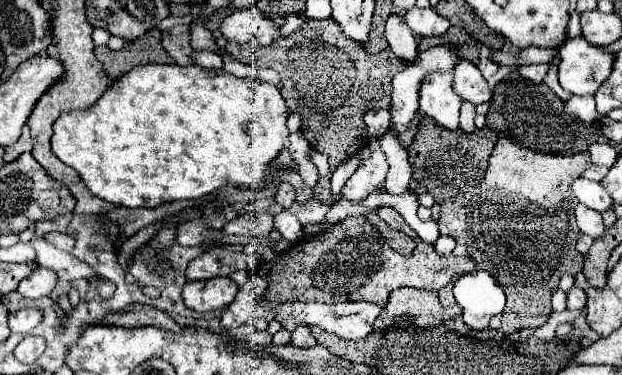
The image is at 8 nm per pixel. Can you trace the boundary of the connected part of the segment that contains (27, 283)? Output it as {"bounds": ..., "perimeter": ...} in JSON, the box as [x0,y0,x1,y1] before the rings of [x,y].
{"bounds":[16,266,58,298],"perimeter":[[[36,266],[32,270],[32,274],[18,284],[16,292],[20,292],[26,298],[42,298],[52,292],[52,288],[56,286],[56,280],[58,280],[58,276],[54,270],[44,268],[44,266]]]}

